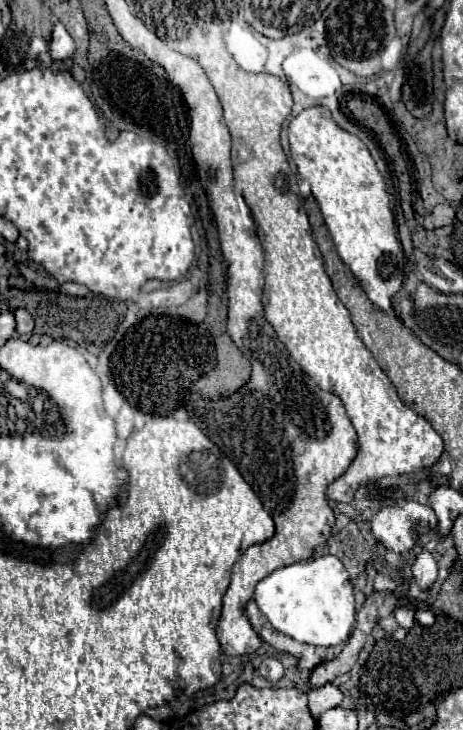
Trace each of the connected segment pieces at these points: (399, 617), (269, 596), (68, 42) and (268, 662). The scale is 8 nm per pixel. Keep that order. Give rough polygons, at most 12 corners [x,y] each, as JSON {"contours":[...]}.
{"contours":[[[400,607],[396,609],[396,621],[402,629],[414,627],[414,611]],[[334,555],[276,569],[254,601],[278,633],[348,641],[354,585]],[[54,23],[50,53],[58,61],[74,55],[74,41]],[[276,657],[262,661],[260,673],[266,679],[282,679],[284,667]]]}

